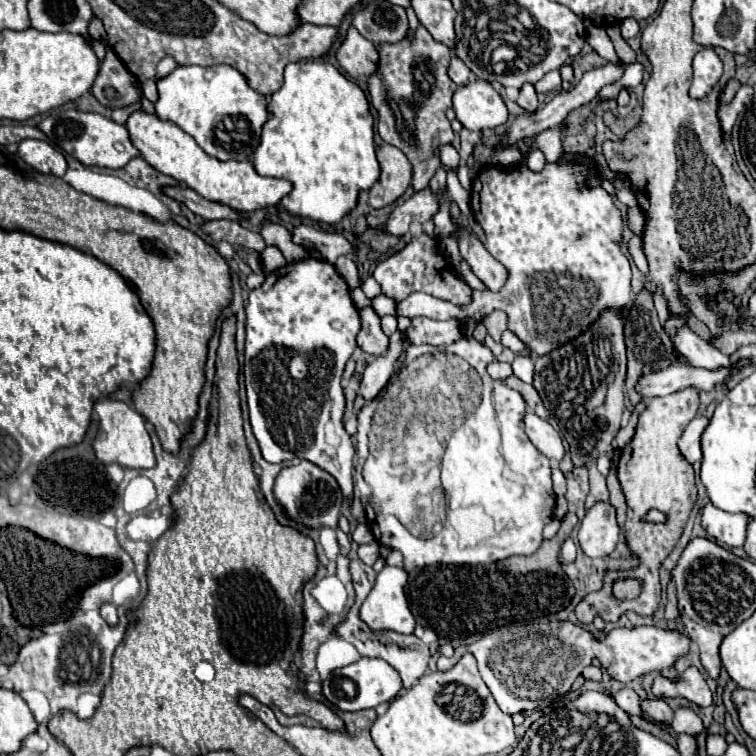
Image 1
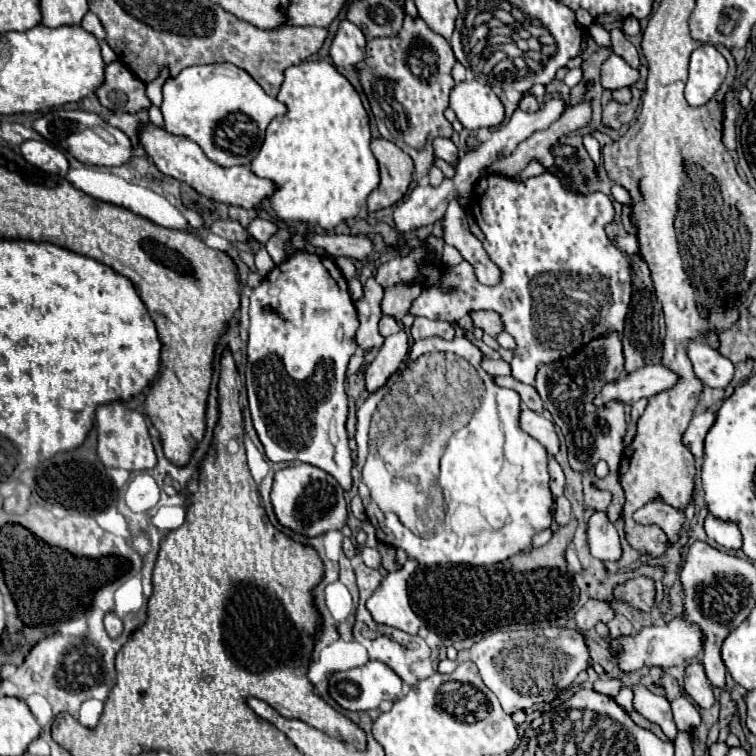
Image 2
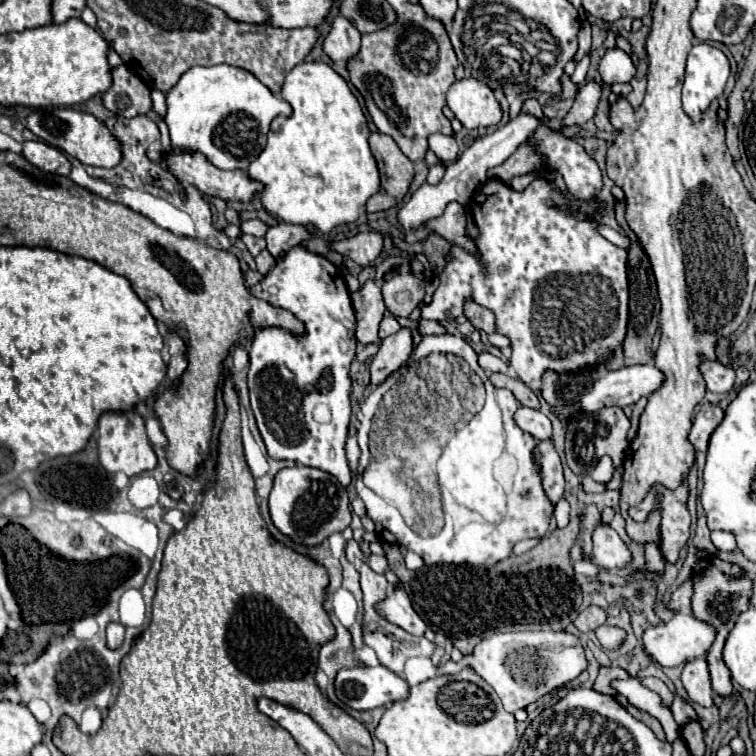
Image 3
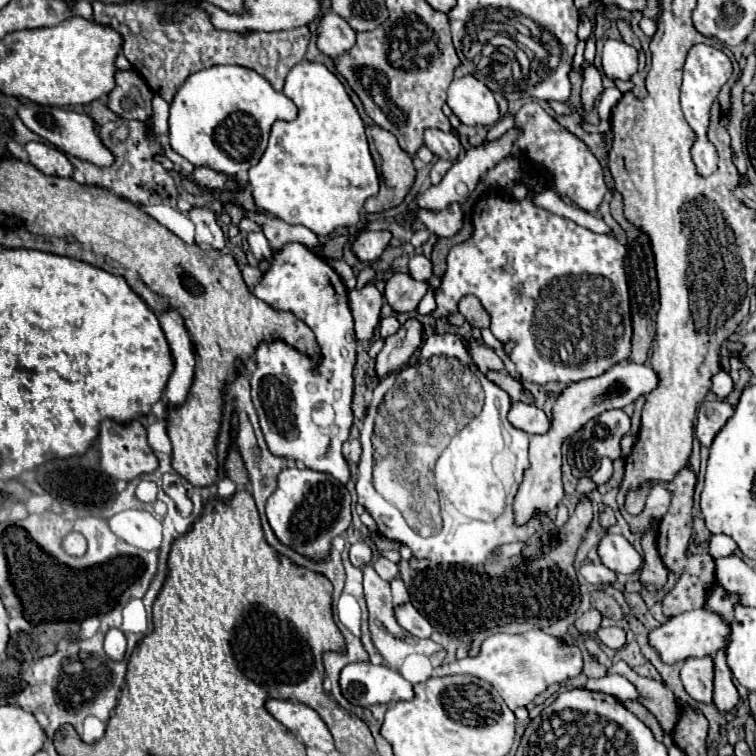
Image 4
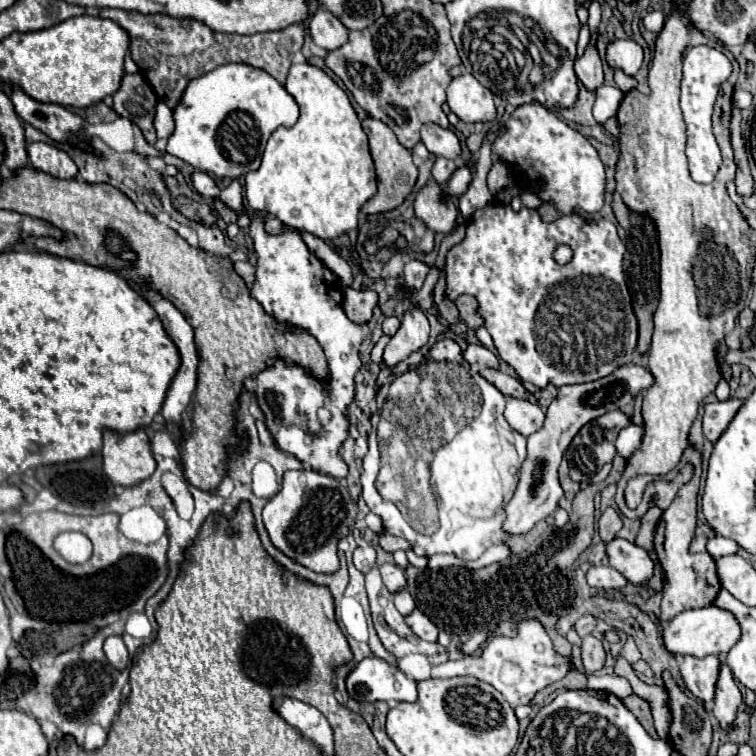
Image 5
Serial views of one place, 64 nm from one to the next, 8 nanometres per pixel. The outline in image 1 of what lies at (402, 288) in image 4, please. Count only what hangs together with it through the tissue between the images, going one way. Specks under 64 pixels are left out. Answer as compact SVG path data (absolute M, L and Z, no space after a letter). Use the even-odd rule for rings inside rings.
M380 294L378 298L374 298L372 306L376 308L378 316L386 316L386 314L396 316L396 310L398 310L398 302L394 298L390 298L390 296L384 296L384 294Z

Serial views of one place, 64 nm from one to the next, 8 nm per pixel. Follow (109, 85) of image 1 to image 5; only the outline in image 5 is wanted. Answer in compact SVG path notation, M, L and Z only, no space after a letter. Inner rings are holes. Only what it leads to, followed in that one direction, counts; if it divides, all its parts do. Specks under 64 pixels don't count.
M126 74L122 78L120 90L112 96L112 100L116 114L132 120L142 130L146 142L152 146L156 142L154 116L156 116L158 96L150 88L150 98L148 98L146 78L142 74Z

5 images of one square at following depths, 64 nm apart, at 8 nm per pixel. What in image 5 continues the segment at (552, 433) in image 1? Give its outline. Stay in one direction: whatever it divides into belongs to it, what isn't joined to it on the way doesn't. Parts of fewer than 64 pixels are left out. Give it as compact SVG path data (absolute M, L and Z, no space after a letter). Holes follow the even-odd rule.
M508 396L506 398L504 418L508 420L512 430L520 432L522 436L530 436L544 422L544 412L540 410L538 404L532 404L528 400L520 400L520 398Z

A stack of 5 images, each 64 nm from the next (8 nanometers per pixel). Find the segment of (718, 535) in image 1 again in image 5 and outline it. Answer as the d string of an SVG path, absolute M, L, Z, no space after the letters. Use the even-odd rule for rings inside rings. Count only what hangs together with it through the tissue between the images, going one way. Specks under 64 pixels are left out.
M712 536L708 540L708 544L706 544L706 550L716 560L716 558L722 558L722 556L728 556L728 554L736 554L740 550L740 546L734 540L730 540L730 538Z

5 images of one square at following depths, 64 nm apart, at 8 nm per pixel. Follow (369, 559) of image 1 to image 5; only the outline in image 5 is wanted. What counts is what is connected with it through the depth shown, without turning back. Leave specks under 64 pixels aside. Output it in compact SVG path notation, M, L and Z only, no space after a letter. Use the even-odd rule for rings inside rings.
M384 564L380 566L382 572L382 580L386 584L386 588L392 592L392 596L400 590L406 590L406 572L394 564Z

